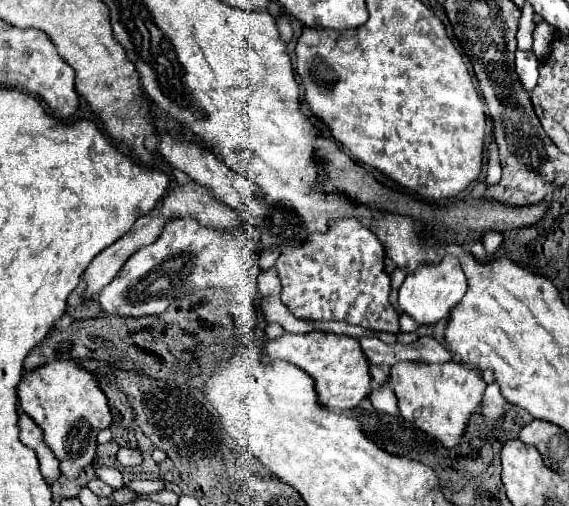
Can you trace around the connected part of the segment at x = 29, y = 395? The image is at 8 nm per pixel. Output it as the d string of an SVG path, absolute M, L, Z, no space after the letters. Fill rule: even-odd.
M58 360L26 372L16 390L22 410L42 428L46 446L60 458L60 474L76 480L94 460L98 446L96 436L112 422L108 400L96 378L70 360Z

